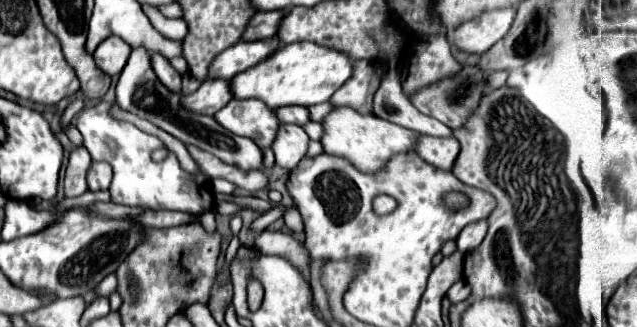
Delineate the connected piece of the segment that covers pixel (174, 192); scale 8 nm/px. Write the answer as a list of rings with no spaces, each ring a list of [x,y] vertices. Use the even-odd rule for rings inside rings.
[[[99,102],[97,106],[83,110],[77,118],[77,128],[83,134],[85,148],[89,150],[93,162],[109,162],[113,166],[115,176],[109,188],[111,202],[151,210],[177,210],[191,216],[201,216],[203,212],[211,210],[213,204],[201,198],[197,178],[181,168],[175,154],[169,154],[163,162],[155,162],[151,158],[153,150],[163,148],[163,142],[159,138],[141,132],[129,122],[119,122],[111,118],[109,108],[111,104]]]

